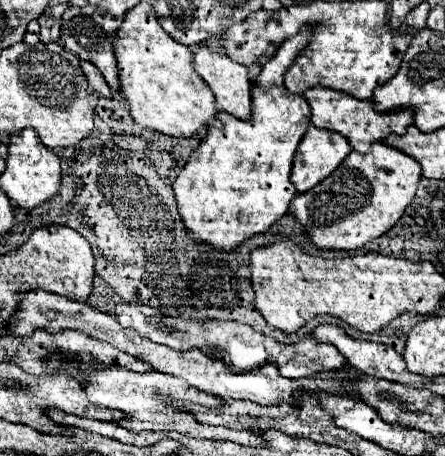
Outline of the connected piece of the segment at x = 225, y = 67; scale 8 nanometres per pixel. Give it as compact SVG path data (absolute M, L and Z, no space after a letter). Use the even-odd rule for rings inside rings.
M203 45L193 47L193 53L197 73L217 97L217 109L247 121L251 117L251 83L245 65L235 63L227 55L213 53Z

